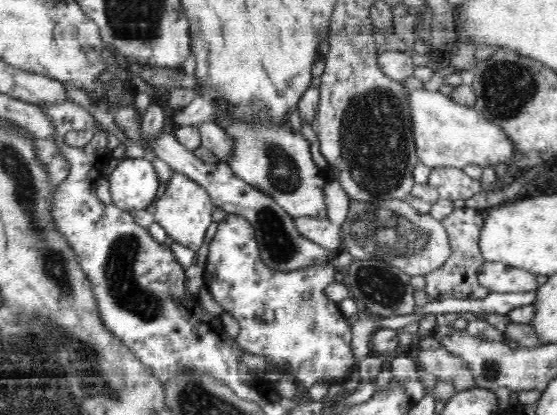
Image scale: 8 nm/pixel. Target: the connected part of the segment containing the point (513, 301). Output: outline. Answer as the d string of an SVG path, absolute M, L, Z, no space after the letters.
M536 290L531 292L493 292L489 291L482 299L447 298L445 300L429 300L424 307L416 306L415 312L426 315L447 313L479 312L495 313L506 316L514 308L532 304L536 299Z

